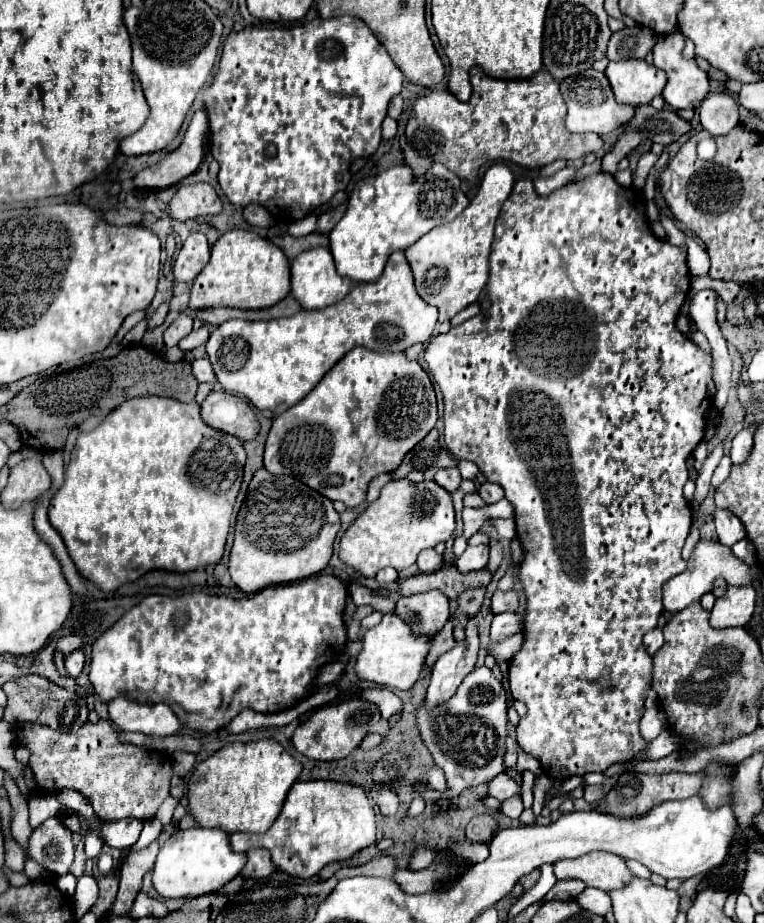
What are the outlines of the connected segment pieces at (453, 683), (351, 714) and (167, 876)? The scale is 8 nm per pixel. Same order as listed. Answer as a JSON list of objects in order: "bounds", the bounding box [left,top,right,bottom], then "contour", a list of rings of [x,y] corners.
[{"bounds":[427,617,479,707],"contour":[[[469,617],[465,627],[465,641],[457,643],[453,649],[443,653],[433,669],[431,669],[431,683],[427,689],[427,705],[435,707],[445,703],[453,697],[455,689],[461,685],[463,677],[467,677],[477,663],[479,651],[479,627],[475,617]]]},{"bounds":[293,699,381,761],"contour":[[[351,699],[343,703],[327,703],[319,707],[303,725],[299,725],[293,733],[293,747],[309,757],[309,759],[321,759],[321,761],[331,761],[331,759],[343,759],[347,757],[363,737],[371,731],[371,727],[381,719],[379,709],[363,699]]]},{"bounds":[153,827,247,897],"contour":[[[193,827],[173,833],[161,847],[155,867],[153,885],[161,897],[199,897],[219,891],[231,879],[235,879],[247,863],[245,853],[235,853],[229,845],[229,833],[223,829]]]}]

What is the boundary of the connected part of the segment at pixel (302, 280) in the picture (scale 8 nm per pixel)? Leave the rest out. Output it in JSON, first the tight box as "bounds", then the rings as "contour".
{"bounds":[291,247,353,309],"contour":[[[315,247],[303,251],[291,263],[291,295],[303,305],[303,309],[323,309],[337,301],[341,301],[353,283],[347,277],[339,277],[335,271],[335,263],[331,261],[331,251],[327,247]]]}

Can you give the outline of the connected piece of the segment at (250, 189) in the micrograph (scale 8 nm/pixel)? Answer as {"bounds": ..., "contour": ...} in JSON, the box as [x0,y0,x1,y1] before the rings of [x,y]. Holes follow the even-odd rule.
{"bounds":[203,15,403,223],"contour":[[[343,15],[335,19],[313,19],[297,27],[247,27],[239,33],[231,31],[229,37],[225,39],[223,45],[223,55],[219,61],[219,69],[211,81],[209,87],[203,89],[203,107],[209,117],[209,129],[211,129],[211,155],[219,163],[219,185],[227,199],[233,205],[249,205],[249,203],[259,203],[263,205],[275,219],[283,217],[285,223],[293,223],[327,203],[337,191],[343,191],[351,179],[351,163],[363,155],[373,155],[381,143],[381,123],[387,115],[387,105],[389,99],[401,93],[401,83],[403,83],[403,73],[399,67],[393,63],[389,57],[387,49],[377,41],[373,31],[357,17],[353,15]],[[273,143],[277,147],[275,157],[265,157],[265,147]]]}

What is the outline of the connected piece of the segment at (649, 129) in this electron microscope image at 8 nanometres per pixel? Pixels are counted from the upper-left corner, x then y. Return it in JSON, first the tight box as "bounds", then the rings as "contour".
{"bounds":[603,105,691,175],"contour":[[[639,105],[635,117],[625,125],[623,137],[615,143],[613,151],[603,157],[603,171],[615,175],[617,163],[639,145],[641,139],[651,139],[661,145],[675,143],[691,131],[691,123],[681,119],[673,109],[653,109],[651,105]]]}

